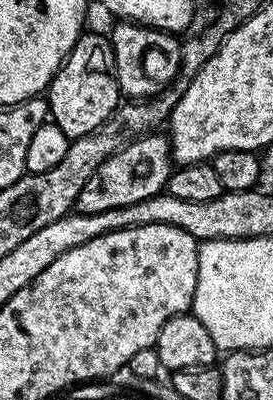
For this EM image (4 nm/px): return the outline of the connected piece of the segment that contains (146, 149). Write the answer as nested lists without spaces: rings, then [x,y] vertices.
[[[156,132],[138,138],[133,144],[129,144],[124,150],[105,160],[105,164],[99,166],[89,184],[81,188],[77,203],[78,213],[105,212],[109,208],[137,204],[141,200],[149,200],[149,196],[164,193],[172,169],[171,143],[162,133]]]

